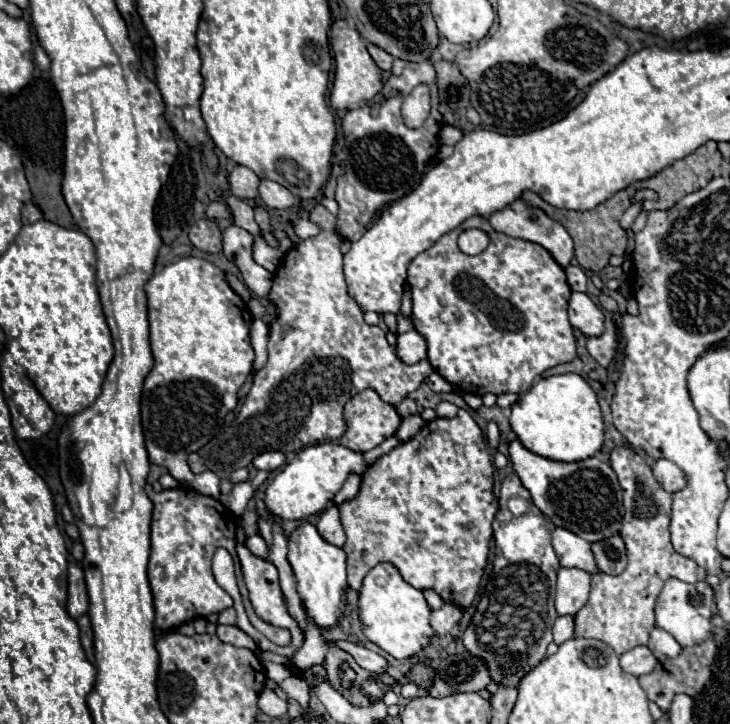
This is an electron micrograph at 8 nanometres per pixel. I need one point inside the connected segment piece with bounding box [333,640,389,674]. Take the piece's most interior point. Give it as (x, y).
(371, 661)

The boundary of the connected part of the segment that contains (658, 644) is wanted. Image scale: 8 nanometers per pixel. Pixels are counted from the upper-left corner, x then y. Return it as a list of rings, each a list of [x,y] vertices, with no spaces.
[[[655,628],[651,632],[651,638],[649,638],[649,650],[655,654],[655,656],[667,656],[667,658],[675,658],[683,652],[683,646],[665,630],[661,628]]]

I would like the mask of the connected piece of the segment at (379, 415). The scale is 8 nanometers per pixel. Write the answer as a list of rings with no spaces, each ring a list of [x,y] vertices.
[[[371,388],[363,390],[363,392],[357,392],[357,394],[345,404],[343,418],[345,418],[347,430],[345,430],[345,434],[339,438],[339,442],[341,442],[345,448],[349,448],[349,450],[353,450],[353,452],[361,452],[361,454],[367,452],[367,450],[371,450],[371,448],[375,448],[375,446],[379,446],[385,438],[393,436],[393,434],[397,432],[397,428],[401,426],[401,416],[397,414],[395,406],[387,404],[385,400],[381,400],[381,396],[379,396],[375,390],[371,390]]]

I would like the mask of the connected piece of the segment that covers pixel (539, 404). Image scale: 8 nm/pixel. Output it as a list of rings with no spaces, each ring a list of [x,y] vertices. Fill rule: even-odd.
[[[559,374],[541,378],[511,408],[511,428],[531,452],[561,460],[577,462],[595,456],[603,446],[603,416],[593,388],[579,374]]]

